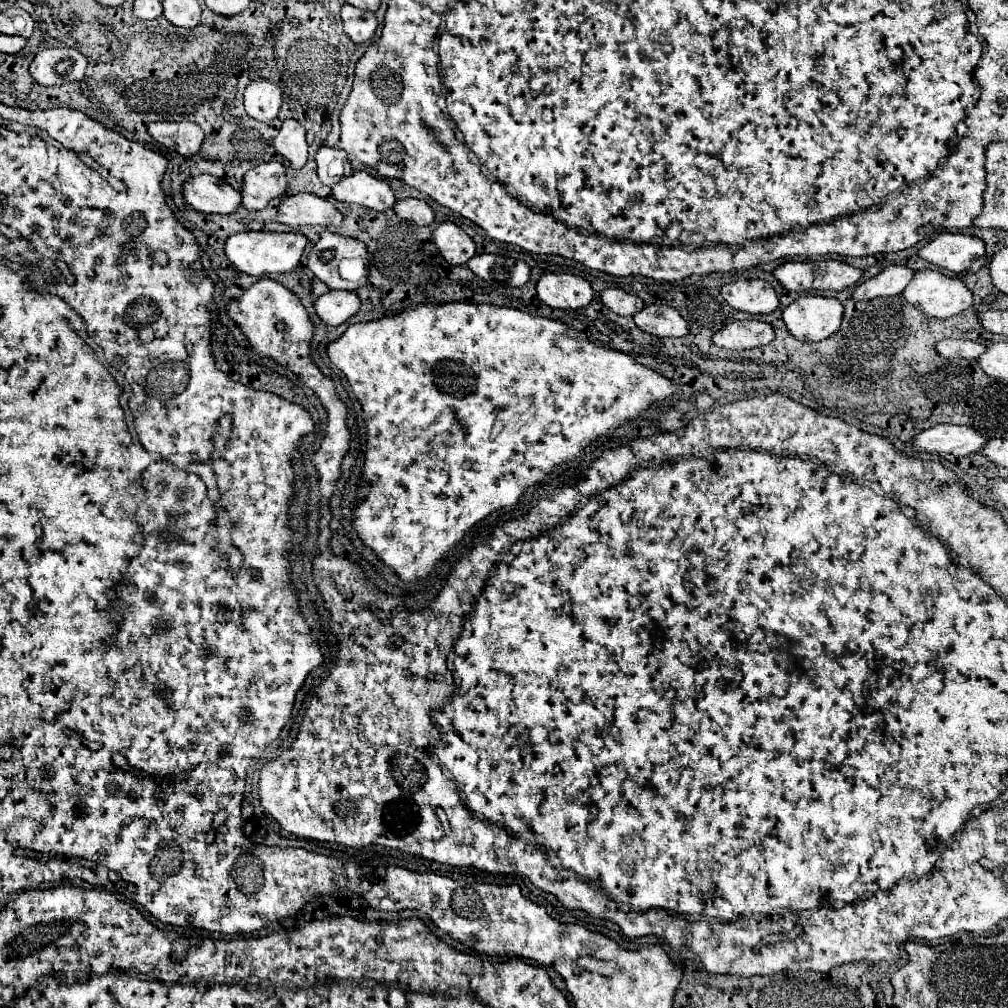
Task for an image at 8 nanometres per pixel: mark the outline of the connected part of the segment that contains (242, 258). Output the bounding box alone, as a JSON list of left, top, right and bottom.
[226,231,308,277]

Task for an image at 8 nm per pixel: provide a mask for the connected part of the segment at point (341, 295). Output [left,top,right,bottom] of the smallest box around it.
[316,291,360,325]

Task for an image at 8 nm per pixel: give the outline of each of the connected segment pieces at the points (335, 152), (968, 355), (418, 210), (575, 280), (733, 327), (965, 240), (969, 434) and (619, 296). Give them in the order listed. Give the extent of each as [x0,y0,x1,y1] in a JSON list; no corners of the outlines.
[[316,147,352,185],[936,339,986,359],[394,199,434,225],[536,273,594,309],[712,319,774,349],[918,233,986,275],[912,425,988,457],[600,287,644,315]]

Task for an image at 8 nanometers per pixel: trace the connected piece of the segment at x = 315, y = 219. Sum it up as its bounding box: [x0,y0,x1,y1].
[278,193,344,227]

